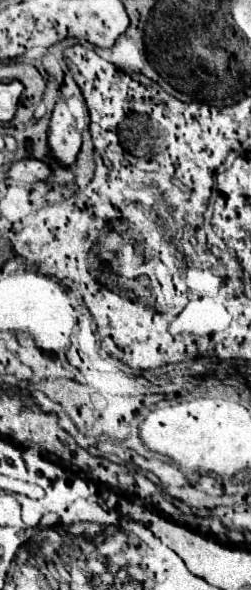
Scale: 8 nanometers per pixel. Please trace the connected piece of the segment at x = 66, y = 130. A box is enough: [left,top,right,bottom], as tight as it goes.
[49,101,81,165]

